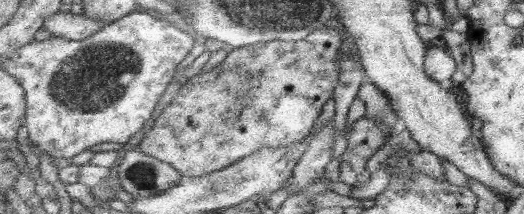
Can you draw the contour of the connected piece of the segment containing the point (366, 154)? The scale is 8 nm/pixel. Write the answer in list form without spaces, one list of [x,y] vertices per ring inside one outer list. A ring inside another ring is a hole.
[[[363,117],[352,124],[347,138],[348,150],[340,159],[339,177],[352,187],[366,171],[368,159],[386,143],[386,134],[372,118]]]

